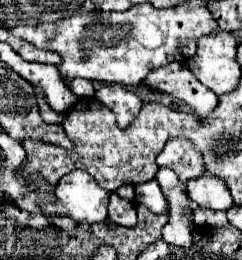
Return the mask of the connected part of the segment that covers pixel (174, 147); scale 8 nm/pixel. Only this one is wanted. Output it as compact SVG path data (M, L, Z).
M173 138L173 142L167 142L163 152L157 156L157 166L171 168L183 186L203 172L201 154L197 154L197 150L193 150L185 138Z

